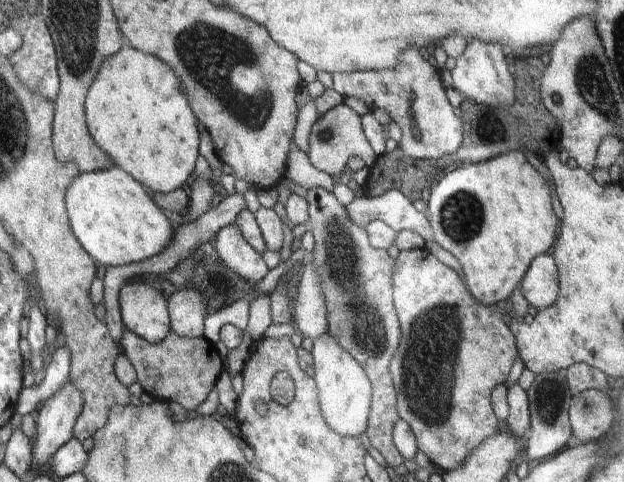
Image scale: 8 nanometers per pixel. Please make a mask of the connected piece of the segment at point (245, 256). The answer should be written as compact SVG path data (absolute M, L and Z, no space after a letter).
M231 223L223 227L214 241L219 256L226 265L229 265L241 277L249 279L251 283L257 283L267 277L269 267L263 261L261 253L258 253L241 233L241 227L237 223Z

